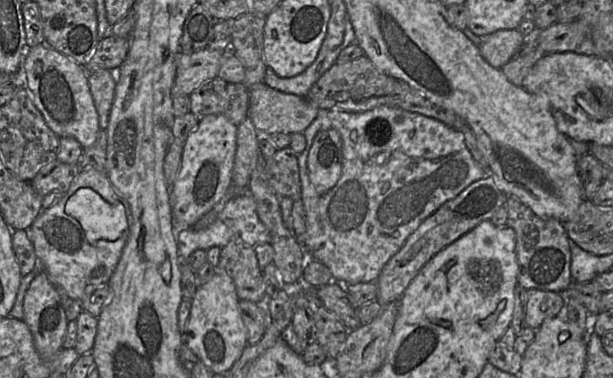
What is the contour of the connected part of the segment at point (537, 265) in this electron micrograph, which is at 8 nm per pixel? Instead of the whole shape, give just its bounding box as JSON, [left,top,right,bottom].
[503,197,573,293]

